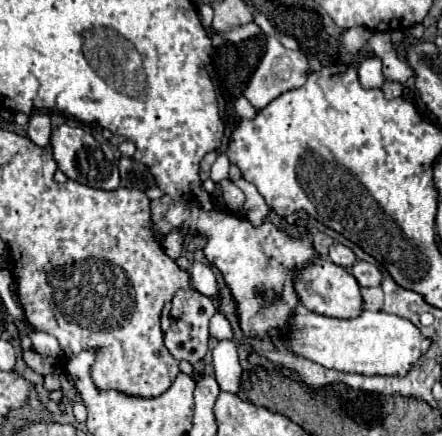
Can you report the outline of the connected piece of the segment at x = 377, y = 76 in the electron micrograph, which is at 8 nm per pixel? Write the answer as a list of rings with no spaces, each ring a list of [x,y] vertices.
[[[378,57],[366,59],[358,65],[358,81],[364,89],[380,89],[384,83],[382,61]]]

